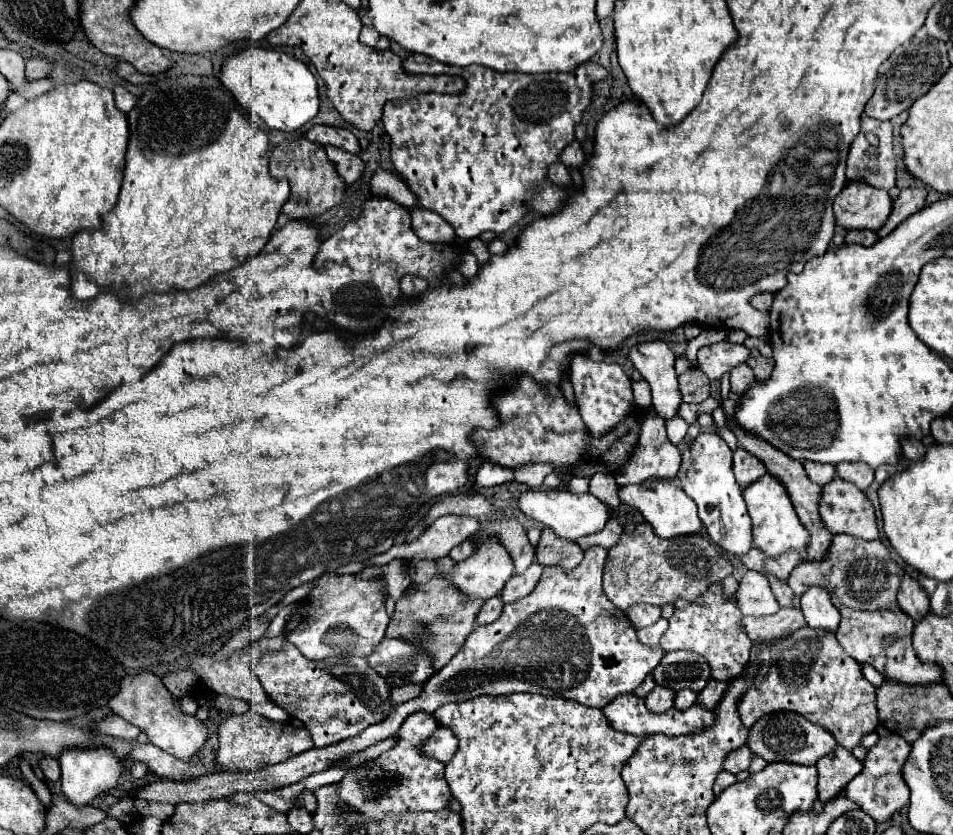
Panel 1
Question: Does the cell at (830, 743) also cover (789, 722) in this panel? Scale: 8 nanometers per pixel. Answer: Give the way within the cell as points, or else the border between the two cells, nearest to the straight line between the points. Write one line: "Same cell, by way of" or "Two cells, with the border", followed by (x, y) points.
Same cell, by way of (794, 719)

